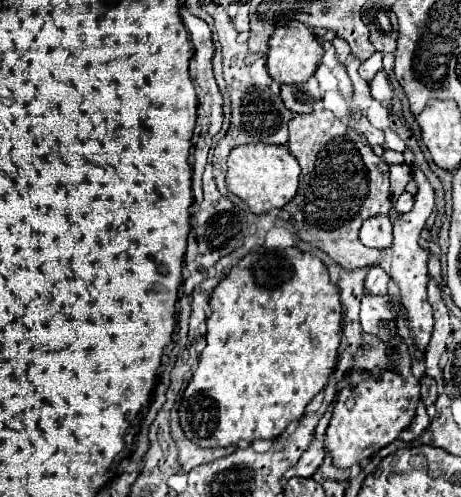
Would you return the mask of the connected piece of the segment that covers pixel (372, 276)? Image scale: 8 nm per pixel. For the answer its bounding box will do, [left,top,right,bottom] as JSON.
[366,266,390,296]

